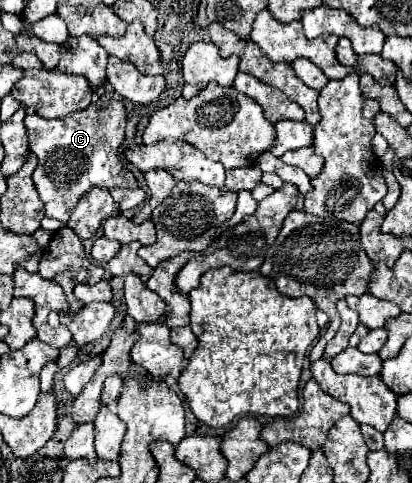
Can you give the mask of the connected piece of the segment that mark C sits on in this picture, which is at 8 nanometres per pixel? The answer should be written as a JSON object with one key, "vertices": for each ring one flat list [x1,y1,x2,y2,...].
{"vertices":[[95,98,85,110,67,118,47,120,37,114,25,118,29,148,37,154,39,164,33,172,33,182,45,204,45,216,67,224,77,200,89,192,89,188,137,188,133,172,125,166,119,146,125,140,125,104,117,98]]}

